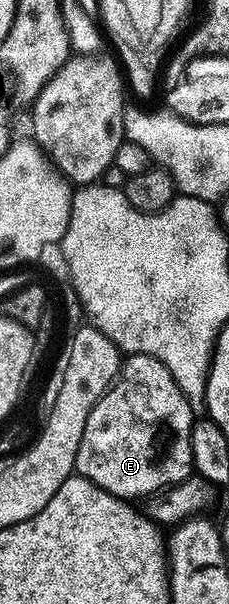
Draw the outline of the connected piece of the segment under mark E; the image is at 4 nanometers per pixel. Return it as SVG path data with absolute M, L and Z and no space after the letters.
M127 354L119 376L85 420L74 473L124 500L154 494L192 477L190 434L193 415L177 380L148 354Z

